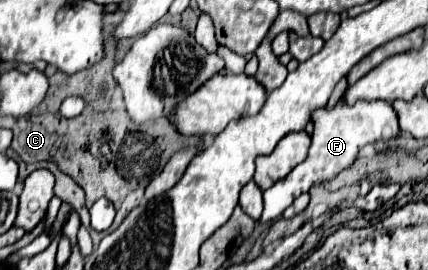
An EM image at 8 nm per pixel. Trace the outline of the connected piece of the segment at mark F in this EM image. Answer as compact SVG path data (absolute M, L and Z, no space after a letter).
M340 101L334 109L314 111L312 121L314 121L314 131L312 131L312 147L308 157L300 165L296 165L282 181L276 181L270 189L264 191L264 213L258 223L268 223L278 219L282 211L288 205L292 205L296 197L300 197L300 193L306 193L312 185L320 185L328 179L334 179L338 173L348 169L356 161L358 151L364 145L386 141L384 139L386 135L390 135L392 139L400 135L398 113L394 113L392 103L388 101L370 101L370 103L358 101L354 105L346 105Z

